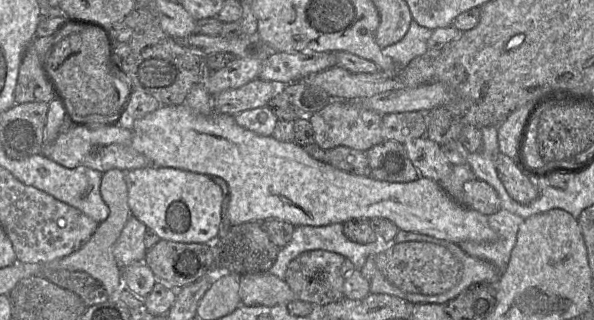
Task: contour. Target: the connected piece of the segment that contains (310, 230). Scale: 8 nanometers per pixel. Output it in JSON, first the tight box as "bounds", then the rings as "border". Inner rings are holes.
{"bounds":[268,223,380,279],"border":[[[341,223],[326,226],[300,225],[294,227],[290,242],[279,248],[276,261],[268,273],[284,279],[289,263],[301,253],[312,250],[338,253],[348,258],[354,269],[362,270],[367,258],[375,255],[380,247],[380,241],[369,244],[351,241],[344,235]]]}

